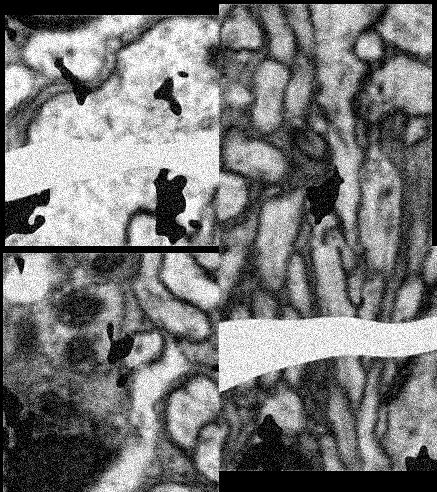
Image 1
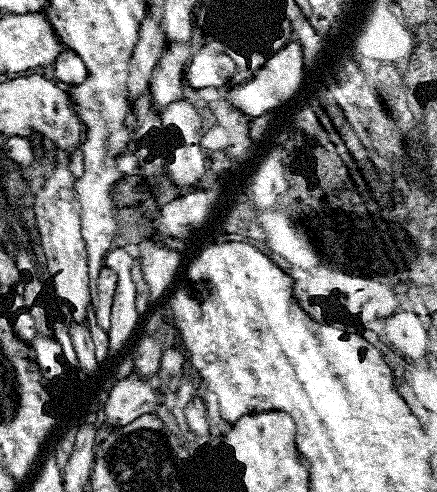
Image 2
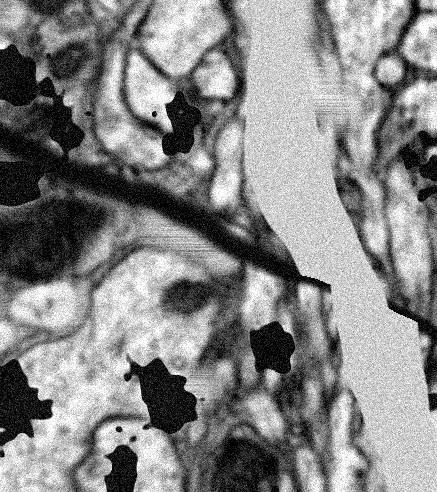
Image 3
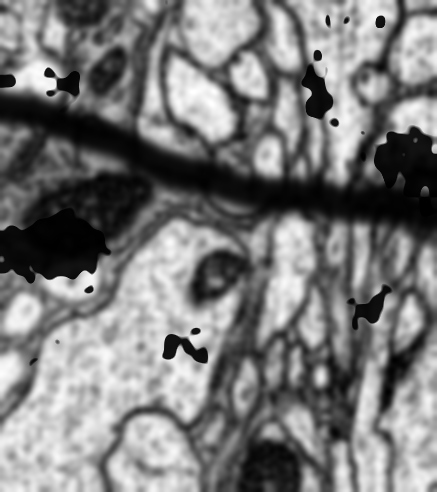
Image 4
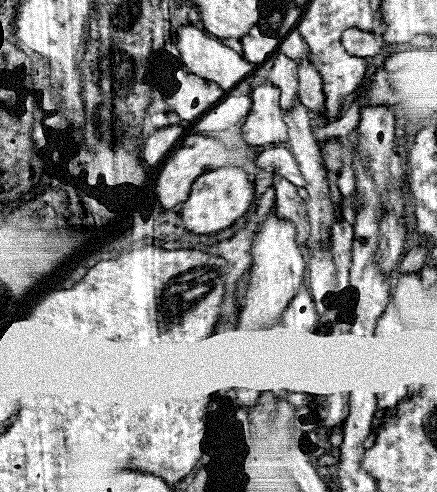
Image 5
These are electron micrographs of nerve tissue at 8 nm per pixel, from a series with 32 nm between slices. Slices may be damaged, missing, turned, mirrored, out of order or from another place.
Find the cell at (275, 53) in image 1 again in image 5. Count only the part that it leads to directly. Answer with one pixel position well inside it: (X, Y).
(282, 75)

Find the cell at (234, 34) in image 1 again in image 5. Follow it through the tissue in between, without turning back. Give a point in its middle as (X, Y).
(260, 48)

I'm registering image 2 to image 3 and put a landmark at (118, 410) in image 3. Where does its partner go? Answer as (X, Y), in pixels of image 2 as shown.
(272, 404)

